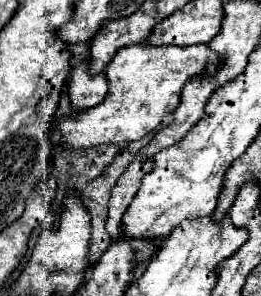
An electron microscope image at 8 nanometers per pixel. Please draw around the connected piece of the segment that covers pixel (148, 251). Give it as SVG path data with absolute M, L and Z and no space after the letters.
M130 240L130 246L136 248L136 262L138 264L148 262L156 252L156 246L146 246L146 240Z

